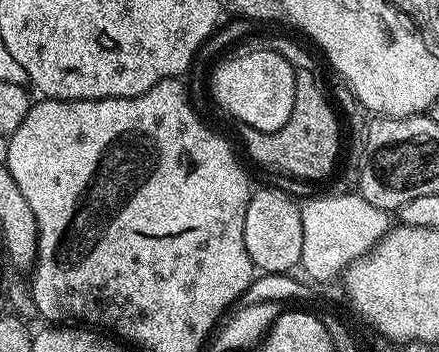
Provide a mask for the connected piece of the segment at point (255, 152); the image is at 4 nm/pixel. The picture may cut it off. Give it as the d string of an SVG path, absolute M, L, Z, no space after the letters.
M296 70L293 112L289 112L289 120L285 120L281 129L268 134L252 126L243 126L241 130L247 154L257 165L287 178L304 178L307 182L325 177L339 158L339 118L315 76L315 70Z

